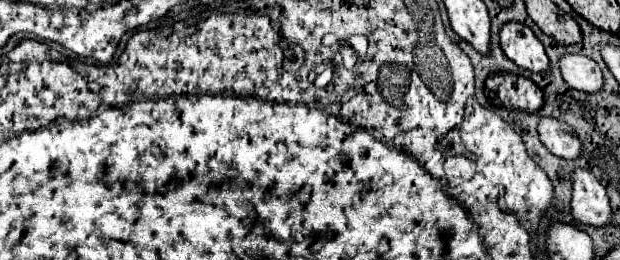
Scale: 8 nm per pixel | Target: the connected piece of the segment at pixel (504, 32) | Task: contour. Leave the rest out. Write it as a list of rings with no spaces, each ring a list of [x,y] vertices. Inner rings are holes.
[[[519,22],[503,24],[499,32],[499,44],[505,56],[525,70],[545,72],[549,68],[549,60],[545,56],[543,44],[525,24]]]

